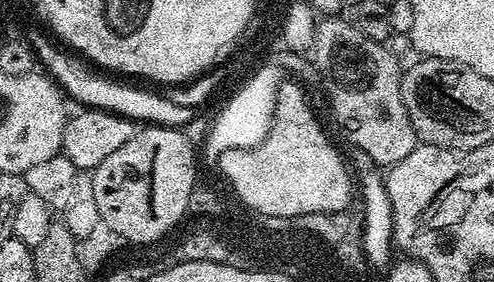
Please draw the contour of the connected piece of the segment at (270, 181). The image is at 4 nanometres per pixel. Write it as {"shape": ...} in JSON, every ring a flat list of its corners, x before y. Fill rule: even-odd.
{"shape":[[283,80,276,95,274,122,270,124,268,136,252,149,229,149,216,158,220,173,230,174,239,193,251,205,268,213,338,209,352,195,352,185,346,182,351,170,326,138,305,91,297,80]]}

